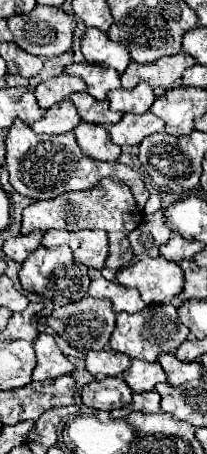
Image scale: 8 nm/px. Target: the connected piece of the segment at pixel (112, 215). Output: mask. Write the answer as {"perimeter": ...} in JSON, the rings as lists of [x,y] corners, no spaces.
{"perimeter":[[[102,178],[94,188],[82,190],[82,192],[66,192],[54,200],[46,202],[34,202],[30,204],[22,214],[22,234],[30,234],[34,230],[82,230],[82,228],[100,228],[108,234],[110,250],[106,258],[106,266],[102,268],[102,276],[106,280],[114,280],[116,270],[124,264],[128,264],[134,258],[134,252],[128,242],[128,232],[138,226],[142,220],[142,210],[138,210],[134,196],[130,194],[130,188],[116,180],[116,178]]]}

